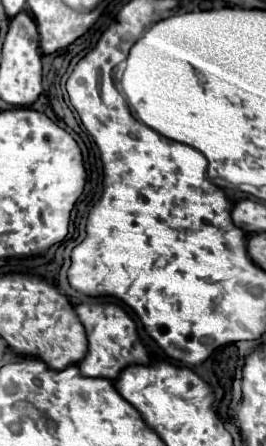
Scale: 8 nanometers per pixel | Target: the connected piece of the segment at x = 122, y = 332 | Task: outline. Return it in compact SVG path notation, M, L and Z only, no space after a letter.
M110 302L78 304L76 314L78 314L80 322L84 324L86 336L88 336L88 352L86 352L84 360L78 364L82 376L114 380L114 378L118 378L122 368L126 368L130 364L148 364L150 362L148 352L138 336L134 320L118 304L110 304Z

